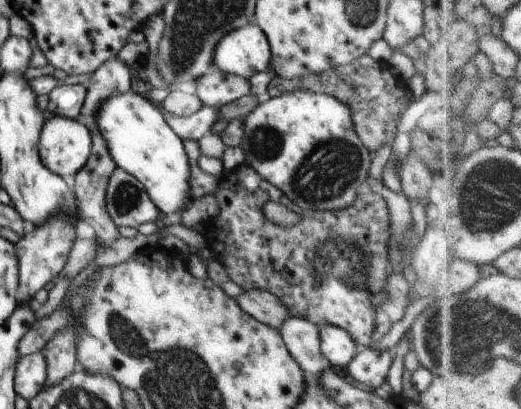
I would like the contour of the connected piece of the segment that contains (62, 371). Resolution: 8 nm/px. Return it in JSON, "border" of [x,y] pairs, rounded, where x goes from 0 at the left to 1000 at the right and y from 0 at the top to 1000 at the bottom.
{"border":[[[129,802],[129,807],[117,807],[113,817],[106,817],[102,831],[86,844],[81,863],[90,883],[88,944],[106,944],[152,897],[144,807]]]}

